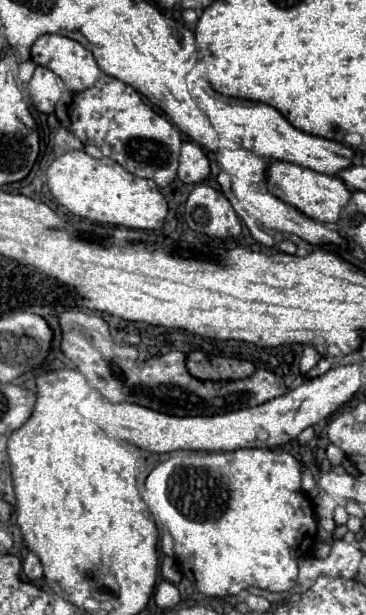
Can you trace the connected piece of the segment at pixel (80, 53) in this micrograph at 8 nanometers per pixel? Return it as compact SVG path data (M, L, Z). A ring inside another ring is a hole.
M46 34L38 38L32 46L32 60L58 74L72 92L92 88L102 76L92 52L80 42L60 34Z

